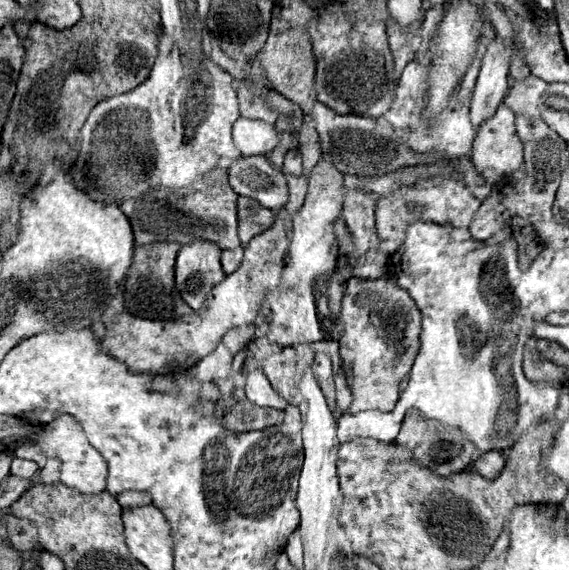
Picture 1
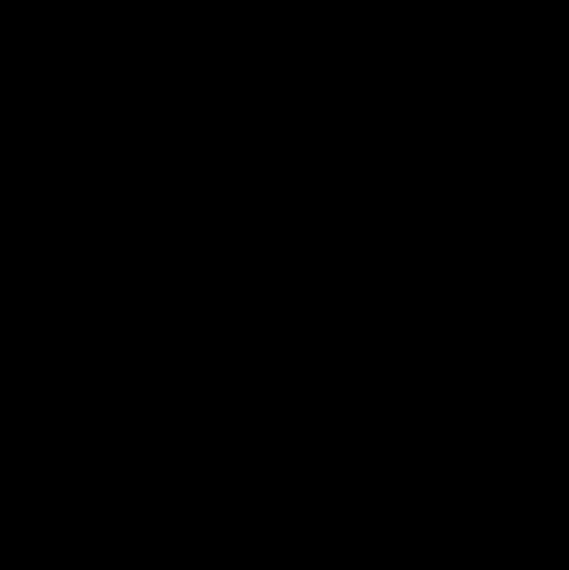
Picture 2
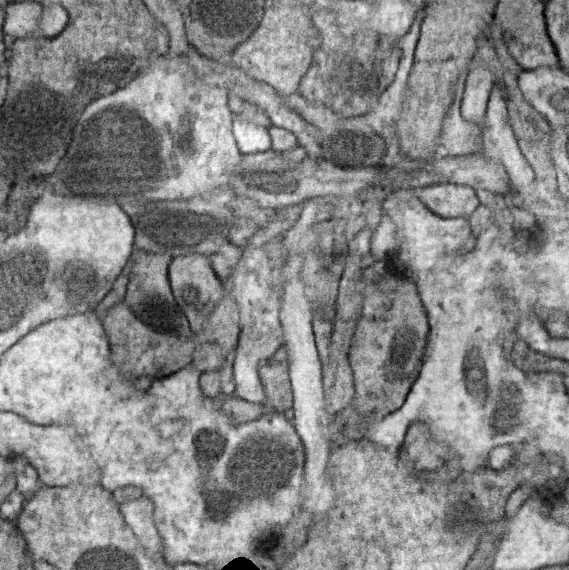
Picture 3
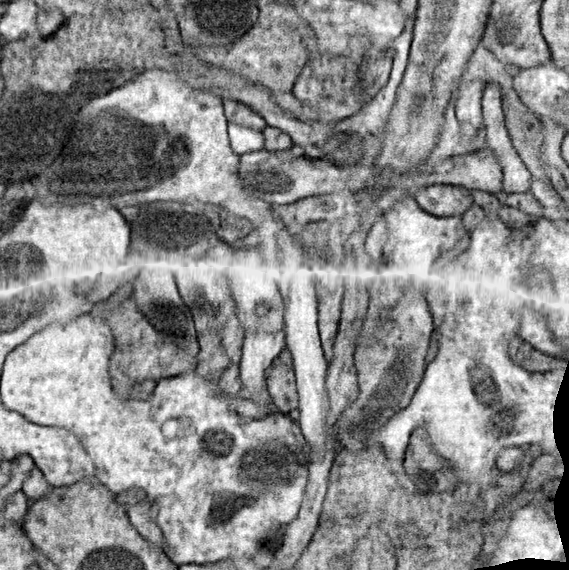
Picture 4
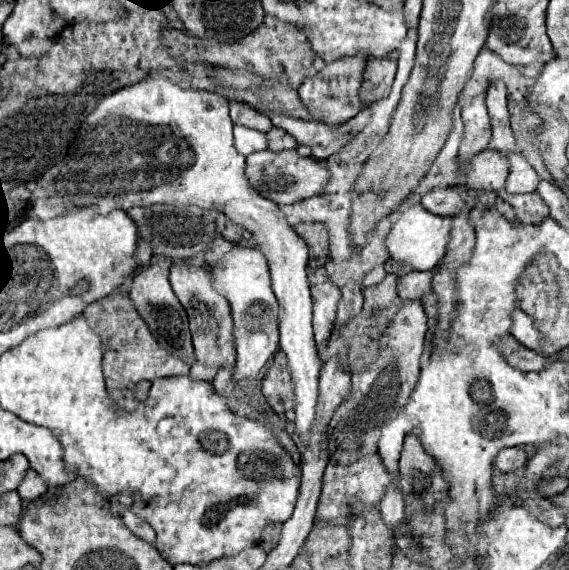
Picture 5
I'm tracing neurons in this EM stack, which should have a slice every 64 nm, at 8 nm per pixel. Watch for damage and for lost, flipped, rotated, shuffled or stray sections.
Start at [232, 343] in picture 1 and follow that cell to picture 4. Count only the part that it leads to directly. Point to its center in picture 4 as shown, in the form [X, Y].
[209, 365]

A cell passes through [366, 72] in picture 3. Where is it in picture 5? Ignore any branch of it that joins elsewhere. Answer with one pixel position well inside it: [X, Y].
[333, 96]

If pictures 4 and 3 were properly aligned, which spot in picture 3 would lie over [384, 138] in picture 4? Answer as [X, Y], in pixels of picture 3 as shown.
[389, 138]

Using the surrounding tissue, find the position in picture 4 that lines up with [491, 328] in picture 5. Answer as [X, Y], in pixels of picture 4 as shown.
[496, 328]

